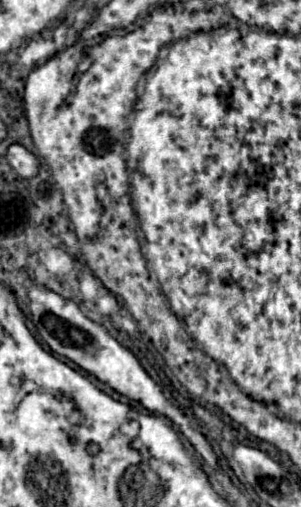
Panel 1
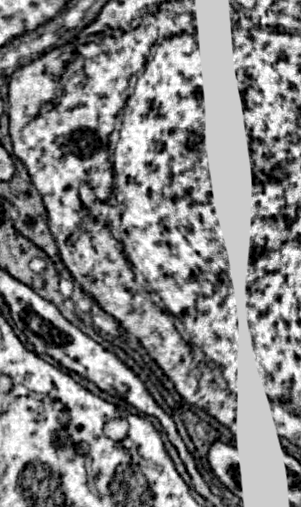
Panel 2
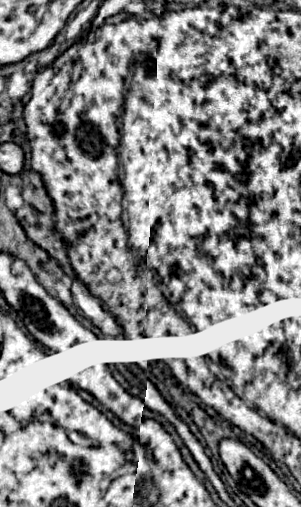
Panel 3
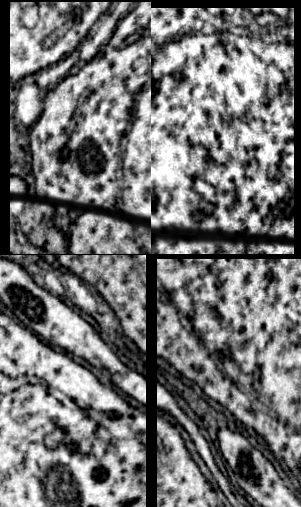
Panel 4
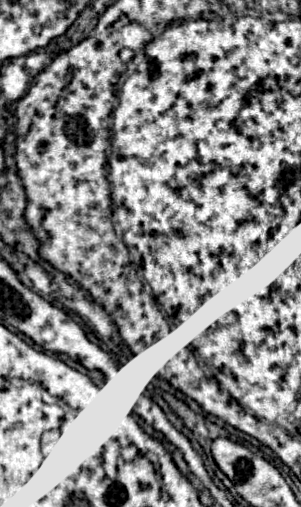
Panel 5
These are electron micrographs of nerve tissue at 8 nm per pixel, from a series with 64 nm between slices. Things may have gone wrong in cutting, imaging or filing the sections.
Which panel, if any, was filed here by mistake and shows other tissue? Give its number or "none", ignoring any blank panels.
none

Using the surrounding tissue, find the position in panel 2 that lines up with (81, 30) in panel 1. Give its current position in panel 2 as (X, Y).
(73, 28)

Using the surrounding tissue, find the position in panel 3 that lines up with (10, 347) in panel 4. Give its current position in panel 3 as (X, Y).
(9, 352)

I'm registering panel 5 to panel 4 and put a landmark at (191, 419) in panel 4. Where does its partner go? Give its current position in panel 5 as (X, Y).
(186, 434)

